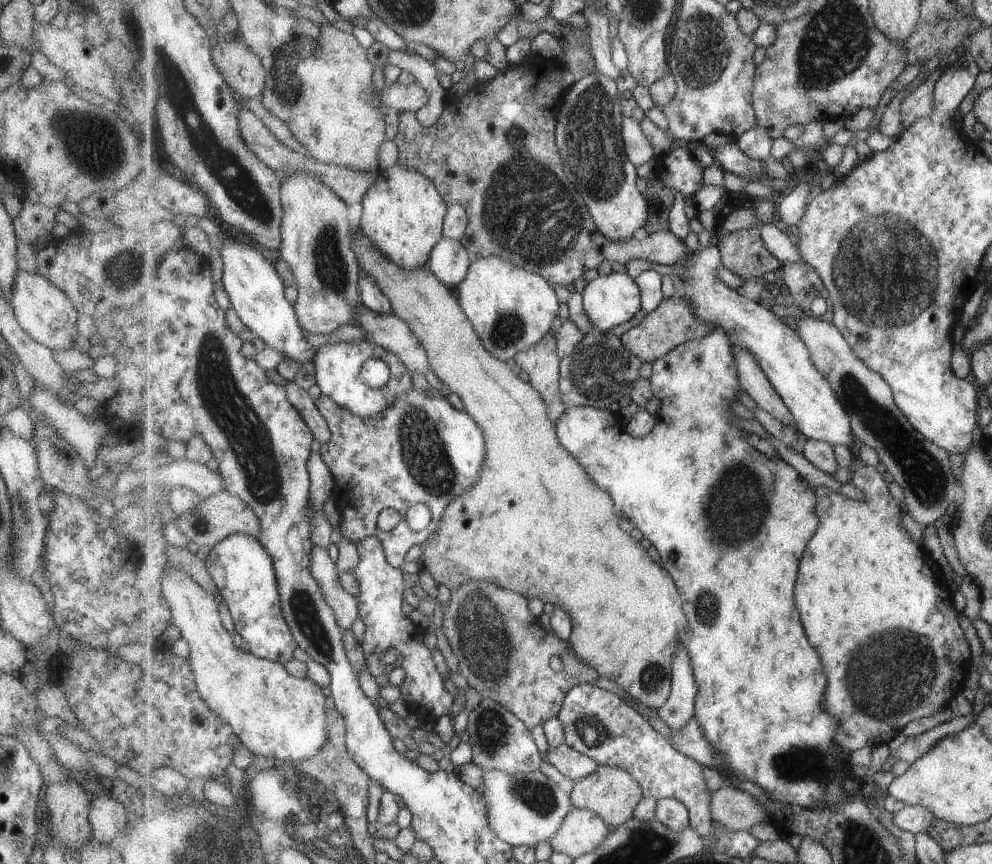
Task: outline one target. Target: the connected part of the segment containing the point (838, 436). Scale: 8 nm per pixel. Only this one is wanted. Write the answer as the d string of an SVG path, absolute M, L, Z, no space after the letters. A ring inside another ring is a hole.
M720 239L708 248L698 248L686 259L688 269L685 274L678 276L682 278L683 297L692 302L700 319L709 326L723 327L731 342L754 354L775 390L793 413L796 427L805 438L825 441L834 447L845 445L856 449L858 442L854 438L850 412L835 392L828 376L816 367L807 343L783 322L783 318L780 320L781 315L774 314L772 308L762 308L758 300L748 300L741 296L738 289L729 288L717 278L717 270L723 266L719 242Z

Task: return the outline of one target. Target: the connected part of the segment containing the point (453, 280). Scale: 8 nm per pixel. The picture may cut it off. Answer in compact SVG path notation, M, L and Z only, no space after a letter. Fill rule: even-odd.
M443 237L437 246L435 246L432 252L429 266L432 271L442 280L447 286L455 287L463 282L463 279L467 276L469 267L472 263L470 252L465 248L465 245L460 240L450 239Z

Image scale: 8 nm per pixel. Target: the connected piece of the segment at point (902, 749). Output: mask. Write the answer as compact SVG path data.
M974 714L966 716L953 716L947 722L941 723L938 726L921 733L915 737L908 738L899 748L890 752L891 760L905 760L907 763L919 760L926 752L929 752L941 739L947 735L955 734L974 719Z

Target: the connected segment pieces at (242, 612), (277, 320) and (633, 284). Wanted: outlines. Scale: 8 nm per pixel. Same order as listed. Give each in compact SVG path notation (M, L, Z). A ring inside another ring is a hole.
M231 533L211 549L205 561L228 605L237 639L245 640L255 656L285 664L299 646L282 609L278 576L271 553L255 535Z
M227 235L221 249L223 257L222 282L229 296L232 308L237 312L246 328L260 338L272 350L282 352L283 358L292 358L301 364L313 362L318 349L313 348L305 336L305 330L299 322L295 307L286 295L283 278L275 266L259 250L245 242Z
M612 272L608 275L599 274L598 277L589 281L582 293L585 314L593 324L594 330L607 332L613 326L619 326L623 322L629 322L635 318L635 314L642 309L642 294L636 279L629 274Z

